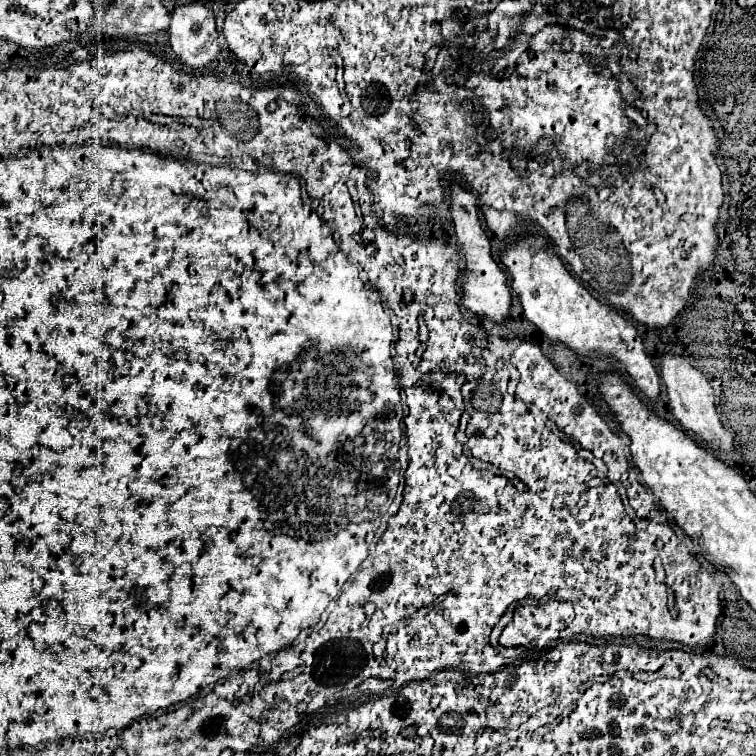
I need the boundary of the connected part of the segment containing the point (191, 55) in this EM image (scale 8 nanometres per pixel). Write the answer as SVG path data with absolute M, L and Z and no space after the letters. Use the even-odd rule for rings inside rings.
M202 3L178 5L170 15L170 45L192 69L202 69L220 53L214 13Z

